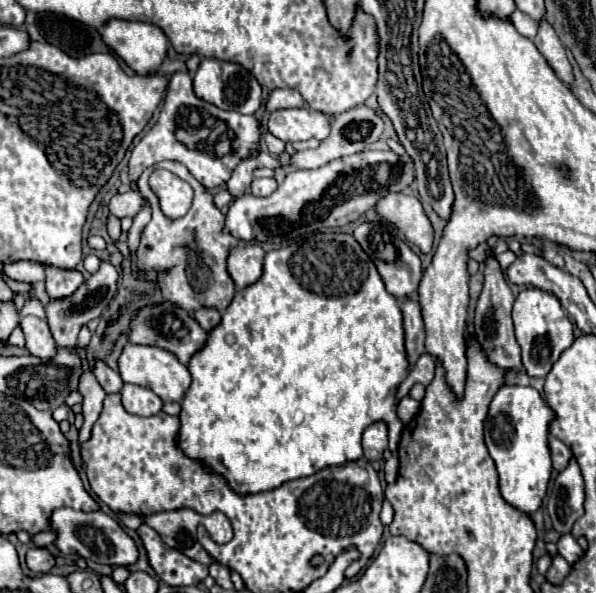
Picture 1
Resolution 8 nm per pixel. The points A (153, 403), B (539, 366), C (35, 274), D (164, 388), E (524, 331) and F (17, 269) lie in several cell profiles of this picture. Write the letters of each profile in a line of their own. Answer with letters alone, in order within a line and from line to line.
A
B E
C F
D

